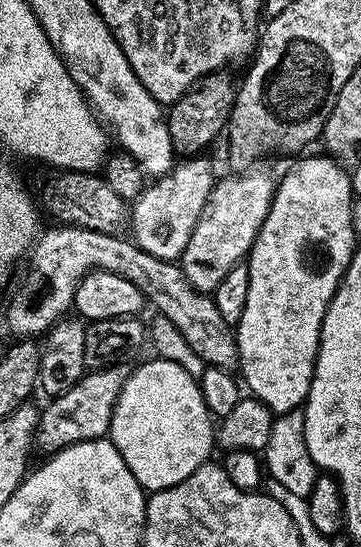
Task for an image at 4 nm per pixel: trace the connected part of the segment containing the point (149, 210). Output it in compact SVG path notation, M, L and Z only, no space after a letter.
M207 155L188 156L186 159L180 160L170 173L158 178L154 182L155 186L152 184L147 187L130 206L129 227L135 231L133 234L135 244L140 245L145 251L149 251L149 255L153 255L157 259L178 262L189 243L189 235L193 235L193 227L197 227L197 219L207 207L207 200L216 180L217 174L215 174L215 169L211 166Z

